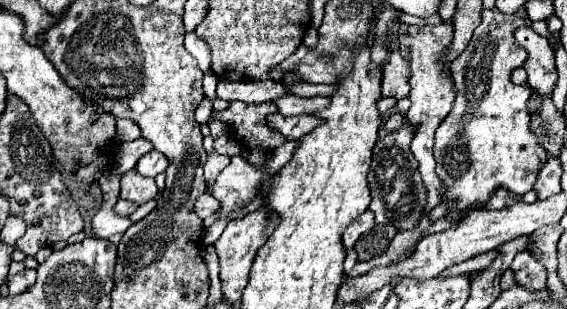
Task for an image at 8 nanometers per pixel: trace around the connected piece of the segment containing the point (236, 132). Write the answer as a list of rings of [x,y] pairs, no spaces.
[[[230,102],[230,108],[222,112],[212,112],[218,120],[222,120],[228,126],[228,132],[234,140],[238,140],[242,146],[250,148],[260,144],[264,150],[274,150],[286,140],[282,134],[274,132],[266,124],[266,116],[278,112],[278,108],[272,102],[262,104],[244,104],[244,102]]]

